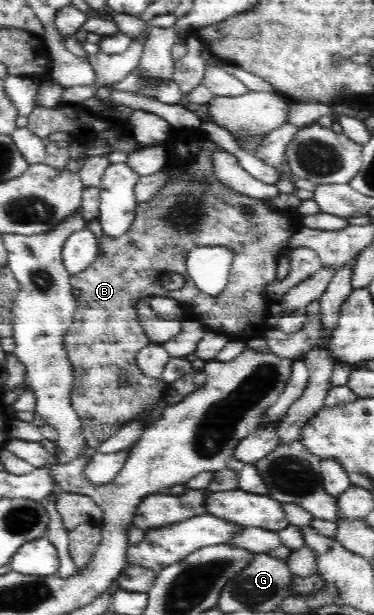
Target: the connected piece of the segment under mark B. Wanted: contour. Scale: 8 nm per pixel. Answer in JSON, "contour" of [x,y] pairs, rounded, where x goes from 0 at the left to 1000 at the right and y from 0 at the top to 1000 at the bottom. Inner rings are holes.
{"contour":[[[463,208],[447,234],[457,244],[447,268],[463,272],[460,289],[398,327],[364,333],[358,359],[340,379],[310,385],[273,385],[259,421],[227,441],[190,449],[195,470],[211,472],[190,532],[168,545],[168,563],[179,566],[182,584],[198,605],[190,660],[214,680],[230,720],[254,730],[302,711],[337,688],[372,683],[390,693],[398,672],[428,662],[444,639],[447,624],[430,615],[404,616],[382,610],[364,590],[366,572],[401,559],[364,507],[374,485],[468,485],[561,538],[607,545],[620,551],[620,558],[644,559],[676,550],[703,550],[719,535],[709,520],[709,502],[722,486],[706,476],[709,467],[738,454],[743,420],[751,410],[770,403],[778,382],[789,382],[807,366],[805,359],[797,359],[794,345],[719,335],[706,325],[666,320],[594,299],[570,283],[570,249],[591,246],[594,241],[529,210]],[[650,338],[666,338],[671,343],[655,346]],[[551,398],[607,400],[628,413],[610,462],[578,481],[543,476],[511,457],[497,439],[503,408]],[[447,442],[489,447],[497,457],[492,465],[473,472],[441,470],[428,450],[430,444]],[[324,613],[340,618],[334,626],[318,620]]]}

